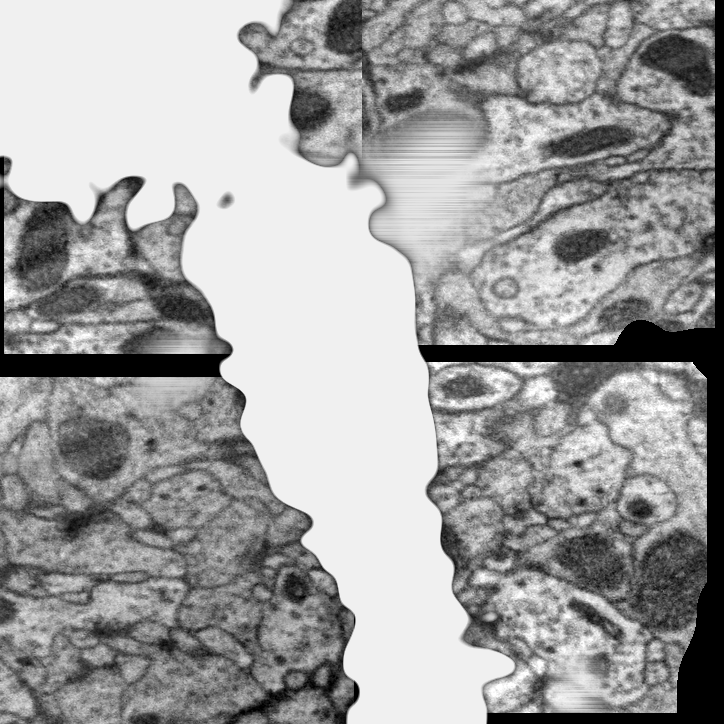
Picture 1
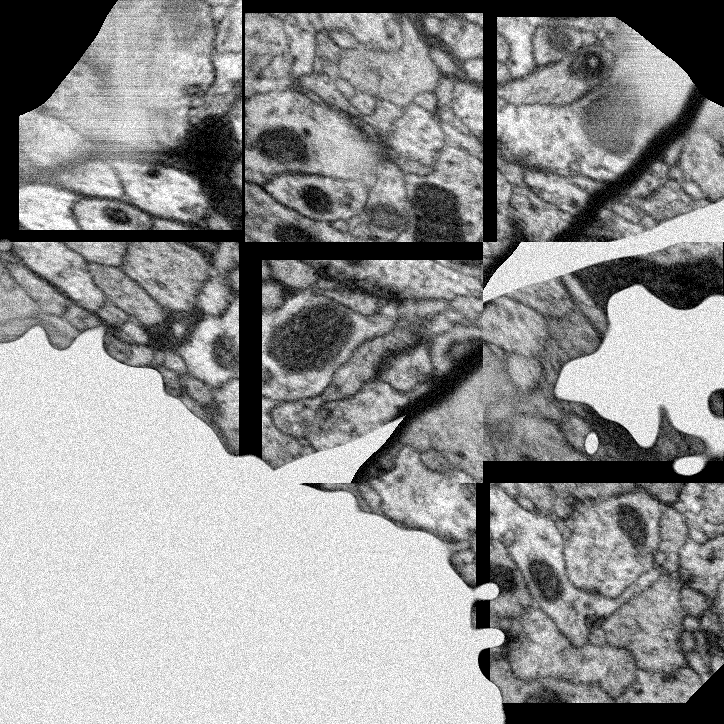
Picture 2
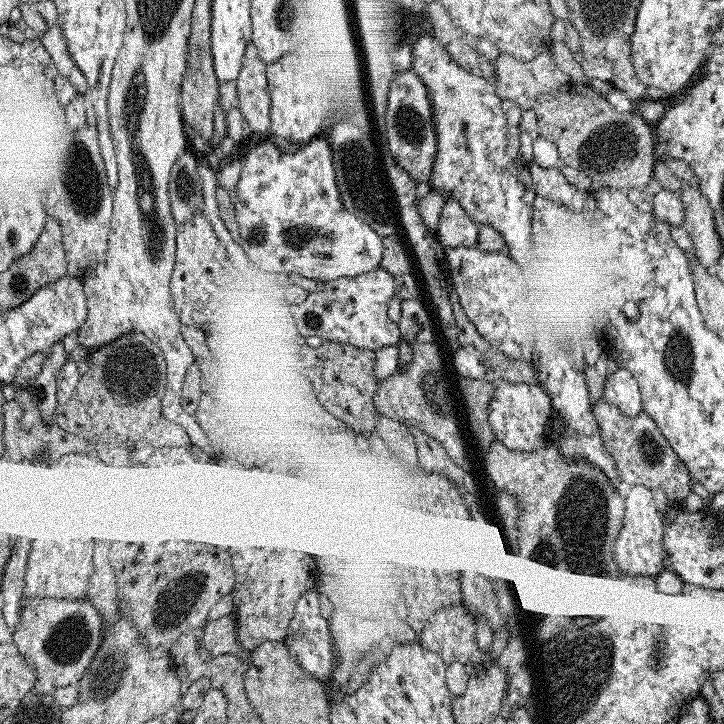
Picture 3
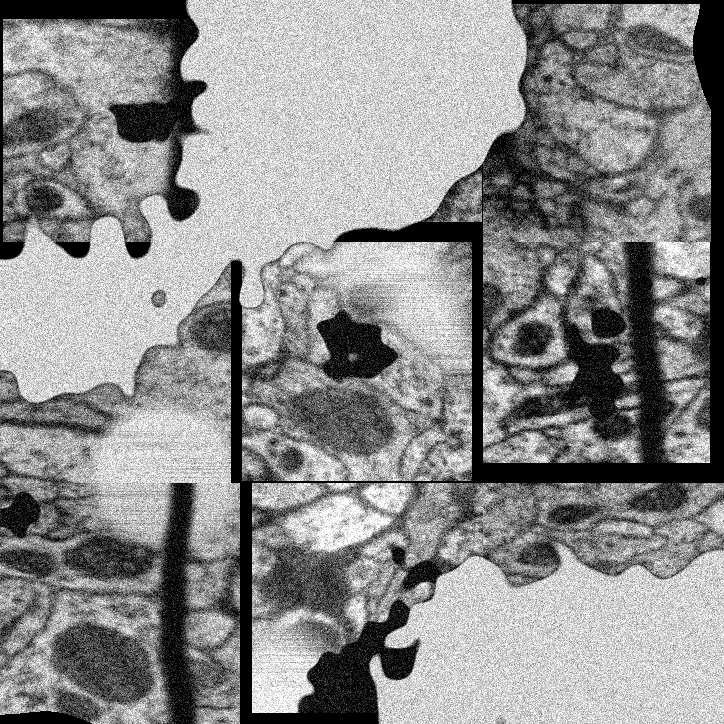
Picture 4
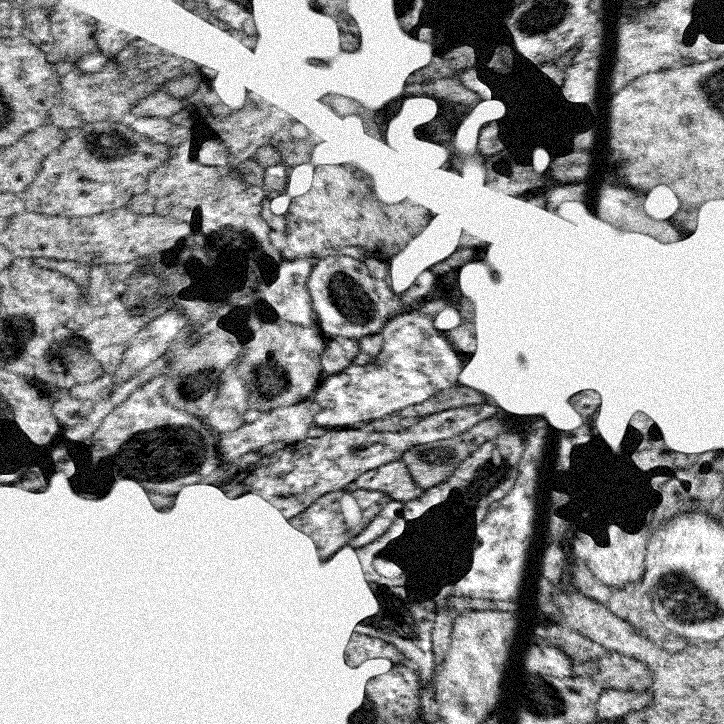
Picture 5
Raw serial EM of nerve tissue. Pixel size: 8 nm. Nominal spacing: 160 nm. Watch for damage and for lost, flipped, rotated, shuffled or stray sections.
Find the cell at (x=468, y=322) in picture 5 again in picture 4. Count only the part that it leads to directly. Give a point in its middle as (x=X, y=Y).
(x=692, y=243)

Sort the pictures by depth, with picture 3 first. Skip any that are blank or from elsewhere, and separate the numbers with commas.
3, 1, 2, 4, 5

